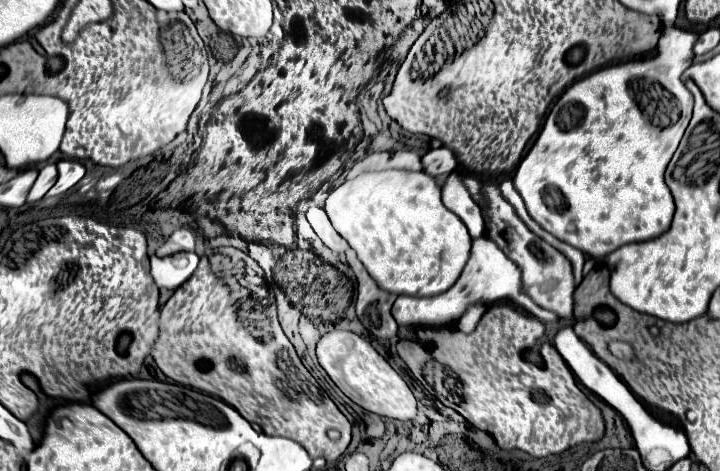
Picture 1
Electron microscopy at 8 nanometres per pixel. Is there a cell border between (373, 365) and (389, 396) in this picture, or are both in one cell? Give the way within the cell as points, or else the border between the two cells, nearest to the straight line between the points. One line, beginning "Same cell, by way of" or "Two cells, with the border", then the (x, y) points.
Same cell, by way of (379, 382)

